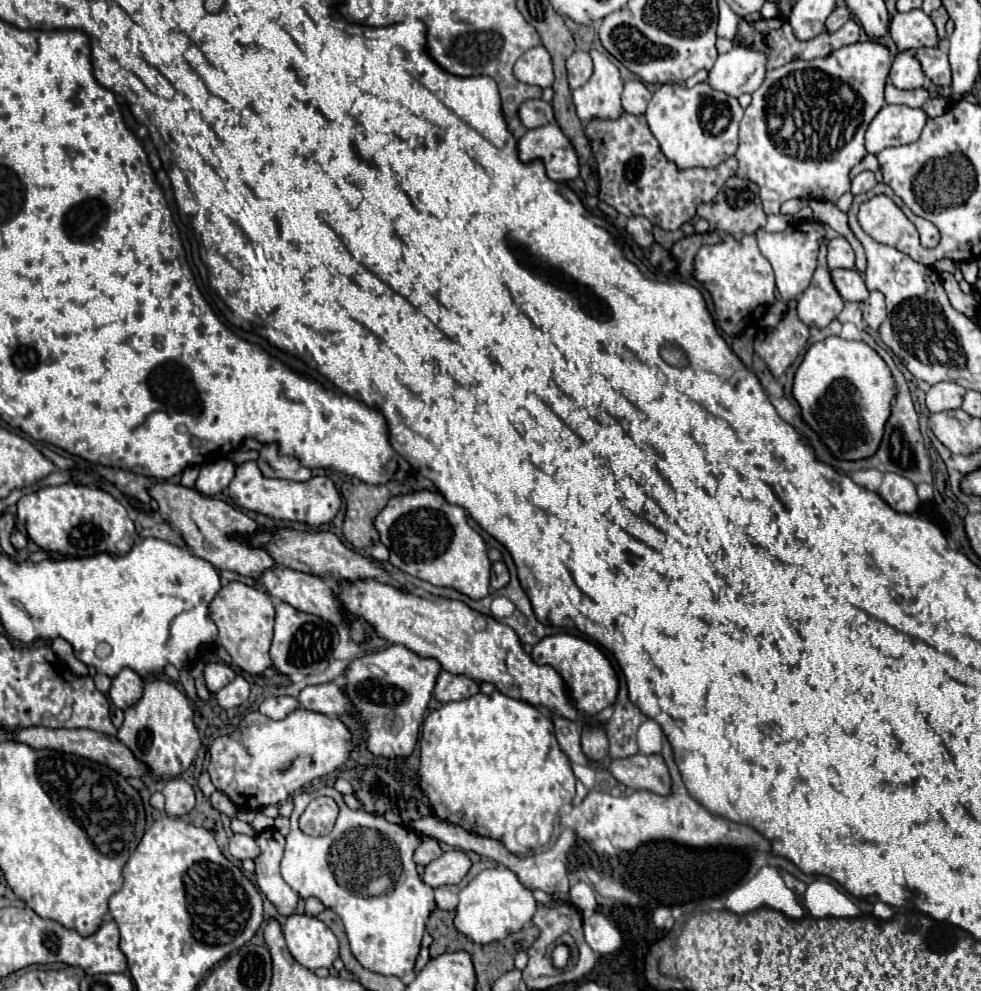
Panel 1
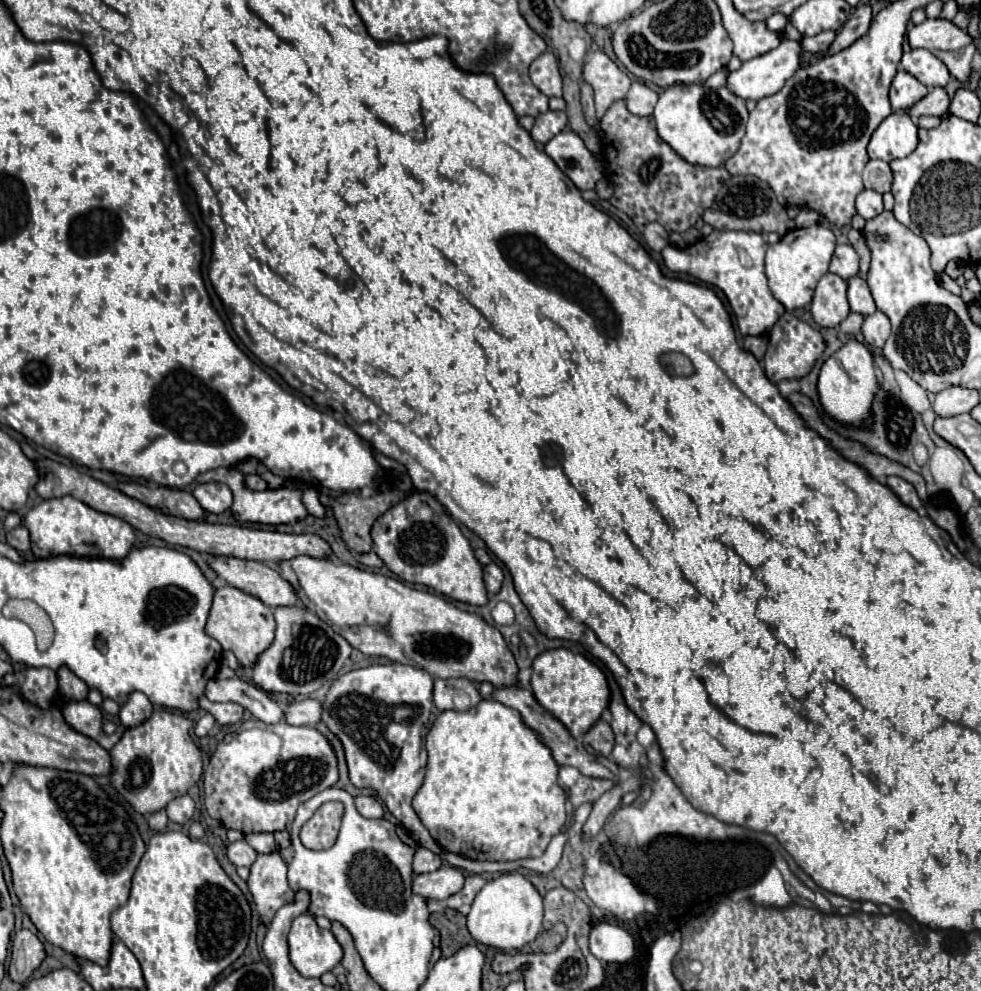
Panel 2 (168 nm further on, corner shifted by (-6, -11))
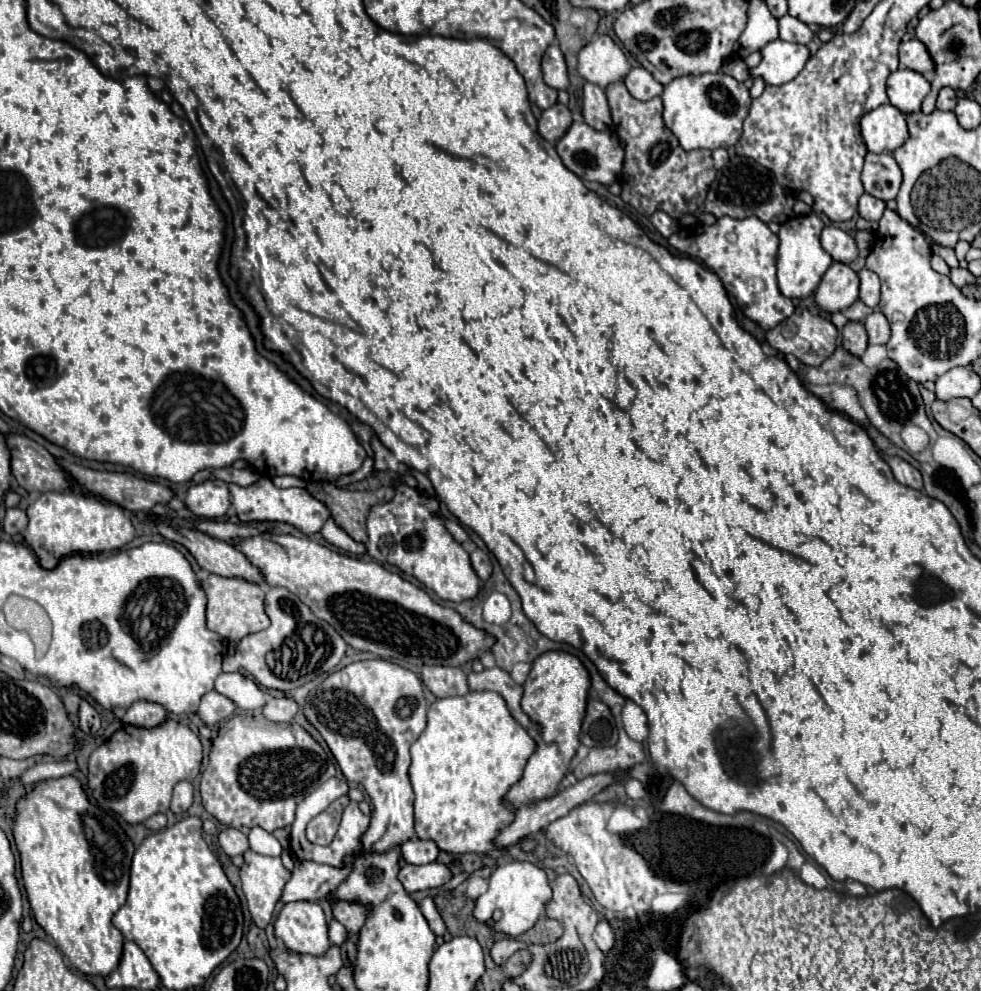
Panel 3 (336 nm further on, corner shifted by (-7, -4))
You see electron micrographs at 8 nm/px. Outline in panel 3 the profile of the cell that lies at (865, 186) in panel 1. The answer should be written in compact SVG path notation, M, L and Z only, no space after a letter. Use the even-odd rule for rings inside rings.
M863 194L859 198L859 216L865 220L879 220L881 214L885 210L885 202L883 200L875 200L871 194Z

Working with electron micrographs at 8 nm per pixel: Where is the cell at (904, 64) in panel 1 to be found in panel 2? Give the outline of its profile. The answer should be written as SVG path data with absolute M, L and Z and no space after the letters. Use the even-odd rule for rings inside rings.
M898 71L890 87L890 105L894 111L902 113L904 109L910 109L912 105L916 105L926 93L928 89L922 83L918 83L918 79L914 79L912 75L906 75L906 71Z

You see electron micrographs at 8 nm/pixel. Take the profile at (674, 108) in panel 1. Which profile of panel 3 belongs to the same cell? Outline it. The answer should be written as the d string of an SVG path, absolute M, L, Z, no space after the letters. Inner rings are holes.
M723 72L675 78L665 86L661 100L665 126L677 136L683 150L733 148L741 138L743 120L751 106L747 86Z

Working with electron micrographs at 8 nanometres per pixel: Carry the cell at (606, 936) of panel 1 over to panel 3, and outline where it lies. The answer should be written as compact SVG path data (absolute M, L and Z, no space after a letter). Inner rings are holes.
M601 920L601 922L597 924L595 934L593 934L593 940L595 940L595 944L597 944L603 952L609 952L609 950L613 948L613 944L615 944L615 932L613 932L613 928L609 926L607 920Z

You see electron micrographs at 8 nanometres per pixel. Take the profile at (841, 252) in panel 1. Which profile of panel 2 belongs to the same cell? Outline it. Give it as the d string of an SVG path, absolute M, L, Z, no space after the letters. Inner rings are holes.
M836 245L830 261L830 271L842 279L858 275L858 253L852 249L852 245Z

